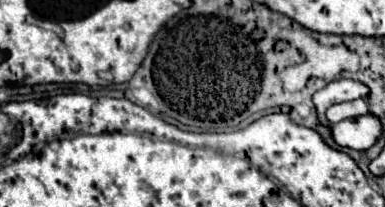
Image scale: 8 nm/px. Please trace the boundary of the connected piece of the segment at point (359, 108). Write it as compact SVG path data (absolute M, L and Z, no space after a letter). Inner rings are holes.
M355 99L355 101L335 105L333 119L329 119L329 121L339 123L343 119L353 119L353 117L359 117L359 115L365 115L365 113L369 113L369 105L363 99Z

